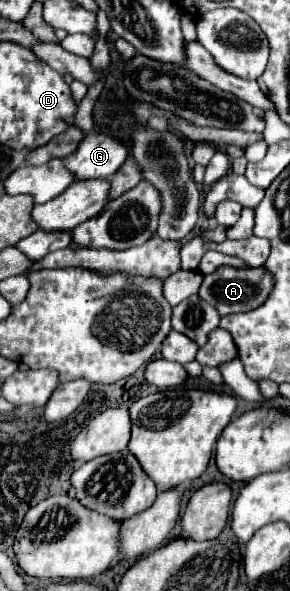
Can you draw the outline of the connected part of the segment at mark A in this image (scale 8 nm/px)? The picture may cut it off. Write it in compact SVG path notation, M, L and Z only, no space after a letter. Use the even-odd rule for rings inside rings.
M218 267L214 273L204 275L204 281L200 285L198 295L206 303L216 307L216 311L224 317L224 315L230 315L230 313L246 313L246 311L260 307L264 303L264 299L268 297L272 285L274 285L272 275L266 273L262 267L244 269L244 271L234 269L234 267Z

